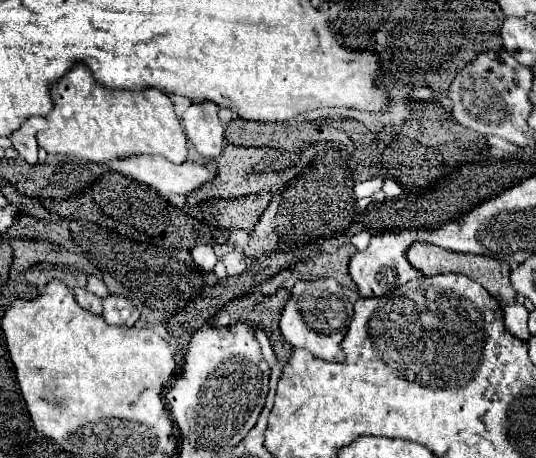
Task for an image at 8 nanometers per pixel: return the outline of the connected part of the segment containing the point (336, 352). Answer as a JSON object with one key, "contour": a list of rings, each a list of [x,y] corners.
{"contour":[[[318,279],[318,281],[298,281],[292,289],[292,297],[286,303],[282,317],[280,317],[280,331],[284,339],[292,347],[304,347],[314,357],[320,357],[324,361],[342,363],[344,351],[342,351],[342,339],[348,331],[348,325],[352,321],[352,303],[344,297],[342,287],[336,279]]]}

